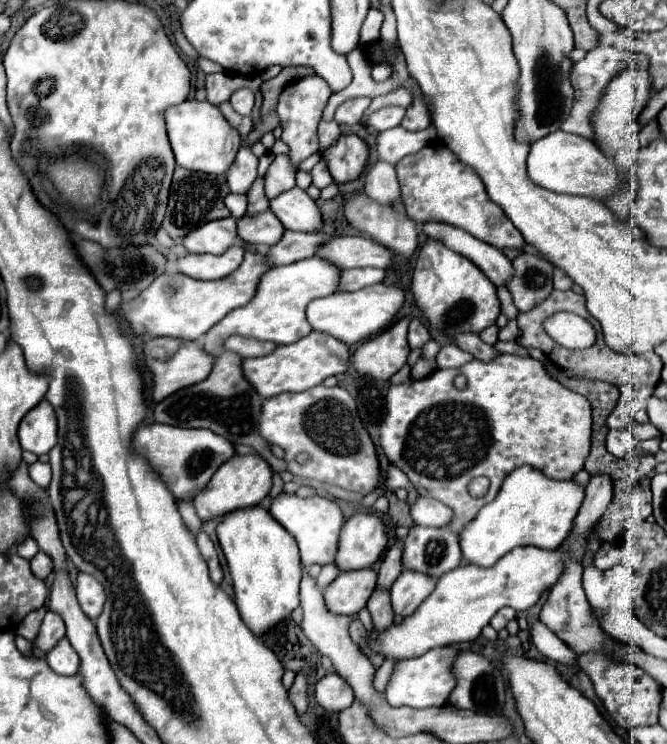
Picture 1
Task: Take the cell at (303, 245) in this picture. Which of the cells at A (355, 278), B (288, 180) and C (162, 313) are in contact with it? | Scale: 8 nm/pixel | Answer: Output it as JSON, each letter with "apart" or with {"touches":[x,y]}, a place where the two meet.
{"A":"apart","B":"apart","C":{"touches":[265,259]}}

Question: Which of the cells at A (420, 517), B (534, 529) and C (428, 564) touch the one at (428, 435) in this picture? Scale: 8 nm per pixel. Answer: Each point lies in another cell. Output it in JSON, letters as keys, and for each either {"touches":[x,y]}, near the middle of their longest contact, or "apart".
{"A":{"touches":[440,502]},"B":{"touches":[502,483]},"C":{"touches":[452,530]}}

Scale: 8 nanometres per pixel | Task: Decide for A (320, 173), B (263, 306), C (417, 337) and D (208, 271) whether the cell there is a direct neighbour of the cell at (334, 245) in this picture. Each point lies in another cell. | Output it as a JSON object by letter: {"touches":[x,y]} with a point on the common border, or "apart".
{"A":"apart","B":{"touches":[329,262]},"C":"apart","D":"apart"}

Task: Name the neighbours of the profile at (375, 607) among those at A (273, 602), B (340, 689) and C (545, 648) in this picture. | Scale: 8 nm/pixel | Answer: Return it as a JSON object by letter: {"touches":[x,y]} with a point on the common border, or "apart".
{"A":"apart","B":"apart","C":"apart"}

